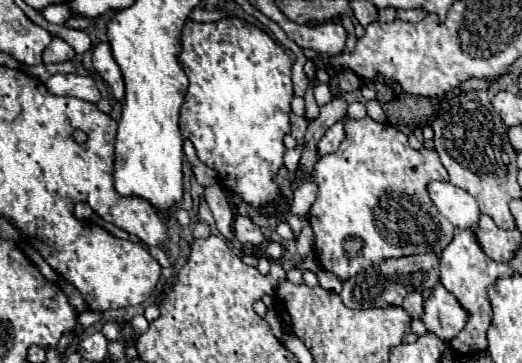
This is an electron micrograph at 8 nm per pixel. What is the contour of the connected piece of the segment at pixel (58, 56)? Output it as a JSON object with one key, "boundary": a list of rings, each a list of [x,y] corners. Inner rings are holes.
{"boundary":[[[53,37],[51,43],[43,51],[43,63],[63,63],[75,57],[75,51],[61,37]]]}

